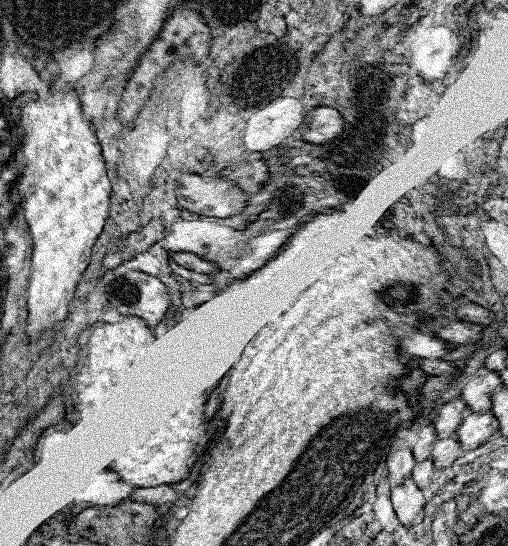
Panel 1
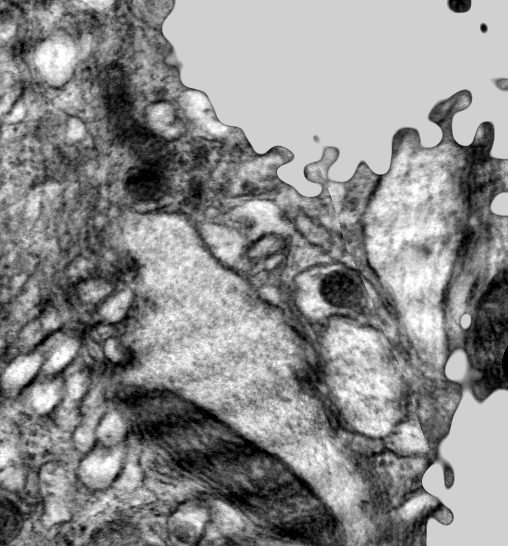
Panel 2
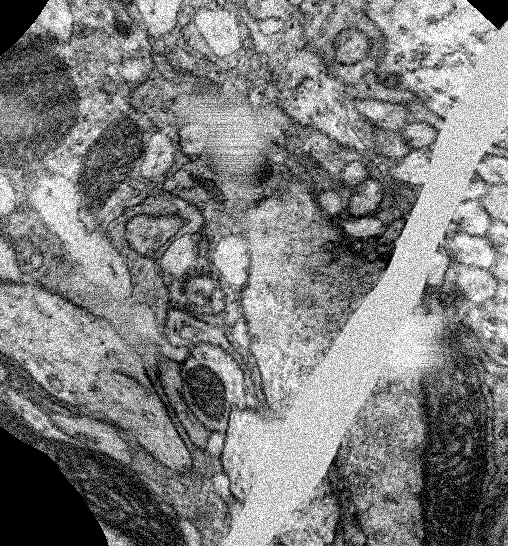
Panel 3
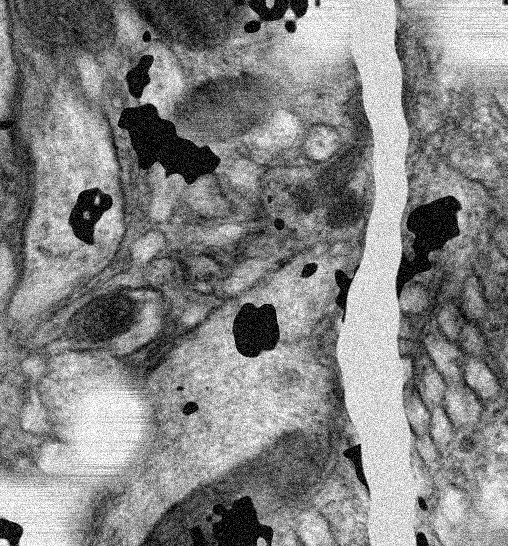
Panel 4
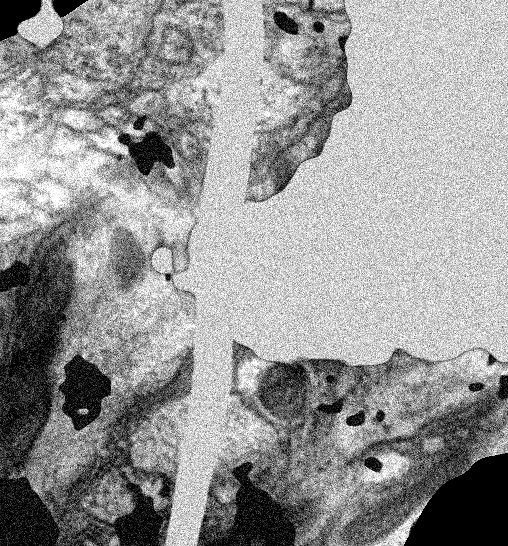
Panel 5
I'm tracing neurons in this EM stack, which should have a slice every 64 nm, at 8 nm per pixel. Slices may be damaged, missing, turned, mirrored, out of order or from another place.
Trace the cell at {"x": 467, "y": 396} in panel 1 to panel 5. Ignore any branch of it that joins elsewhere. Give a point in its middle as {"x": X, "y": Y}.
{"x": 111, "y": 138}

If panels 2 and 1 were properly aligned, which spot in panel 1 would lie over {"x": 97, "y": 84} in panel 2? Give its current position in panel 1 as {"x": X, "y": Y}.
{"x": 384, "y": 82}

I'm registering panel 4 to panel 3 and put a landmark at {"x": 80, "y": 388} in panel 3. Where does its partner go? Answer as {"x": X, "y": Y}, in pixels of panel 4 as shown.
{"x": 47, "y": 249}

